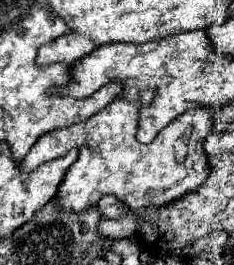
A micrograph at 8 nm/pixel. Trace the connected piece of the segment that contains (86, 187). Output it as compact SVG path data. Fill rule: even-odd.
M115 98L107 108L103 108L89 120L41 136L19 164L23 172L33 172L37 166L61 158L69 150L77 148L79 156L65 172L65 178L61 180L55 196L59 208L67 212L85 212L87 208L97 206L97 202L107 194L115 196L125 208L133 212L149 206L157 208L197 190L207 180L211 166L203 150L203 142L211 134L215 114L217 110L211 106L185 112L173 122L169 122L169 126L165 126L153 142L141 144L135 138L139 106L125 98ZM181 136L187 136L189 152L183 162L175 162L173 144Z

